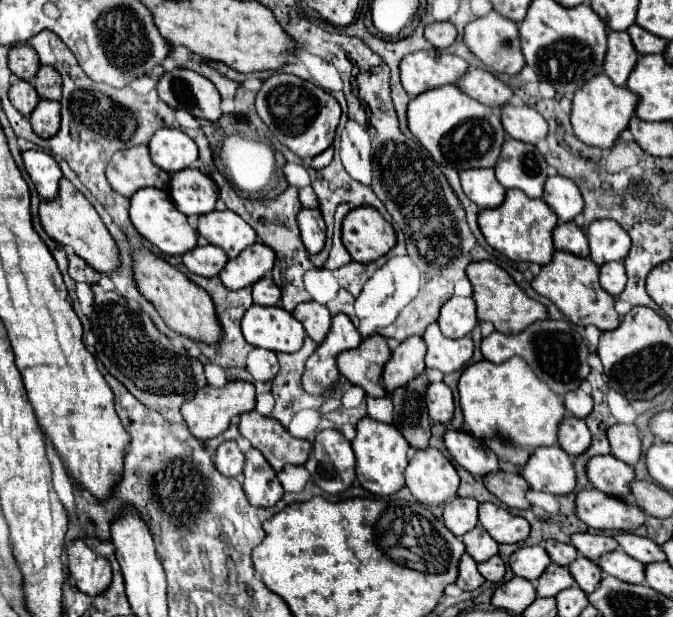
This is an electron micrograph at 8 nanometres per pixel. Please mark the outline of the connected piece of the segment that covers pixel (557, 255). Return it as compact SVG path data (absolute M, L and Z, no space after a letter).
M554 251L552 261L548 265L542 265L540 273L534 277L532 289L542 297L548 297L574 325L596 325L600 331L610 331L620 323L620 317L614 311L614 299L610 293L604 293L604 289L600 289L598 267L590 257L580 259L566 251Z

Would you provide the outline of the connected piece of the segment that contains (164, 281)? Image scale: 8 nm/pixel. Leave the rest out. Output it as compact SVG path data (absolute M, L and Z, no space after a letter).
M140 247L134 249L134 277L140 293L156 307L156 311L172 331L204 345L220 343L220 337L224 333L220 329L220 321L216 321L216 305L212 305L212 297L208 297L208 293L194 285L184 273L180 273L176 267L156 257L148 249Z

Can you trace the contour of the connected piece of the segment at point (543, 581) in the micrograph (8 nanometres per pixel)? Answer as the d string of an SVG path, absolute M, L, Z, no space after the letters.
M550 563L536 583L536 593L538 597L554 597L562 589L568 589L572 585L576 585L576 581L572 581L572 573L568 573L568 567Z

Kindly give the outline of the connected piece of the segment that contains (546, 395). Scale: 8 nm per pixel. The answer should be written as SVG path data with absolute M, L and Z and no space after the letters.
M512 357L500 365L490 361L468 365L460 375L458 391L466 427L476 439L482 439L498 459L522 467L536 447L556 445L558 423L566 415L562 397L552 393L520 357Z

